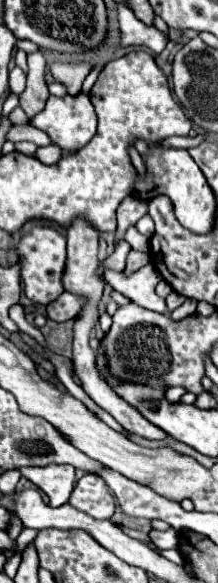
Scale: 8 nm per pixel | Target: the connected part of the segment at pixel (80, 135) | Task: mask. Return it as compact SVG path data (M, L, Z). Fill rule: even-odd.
M88 94L76 98L50 96L46 108L34 116L32 126L46 132L66 152L76 152L96 132L96 112Z

